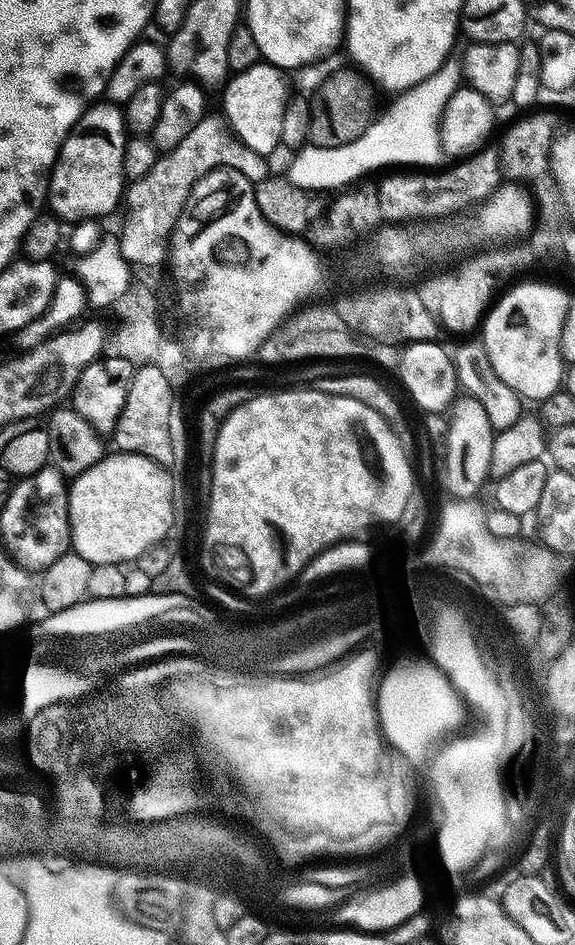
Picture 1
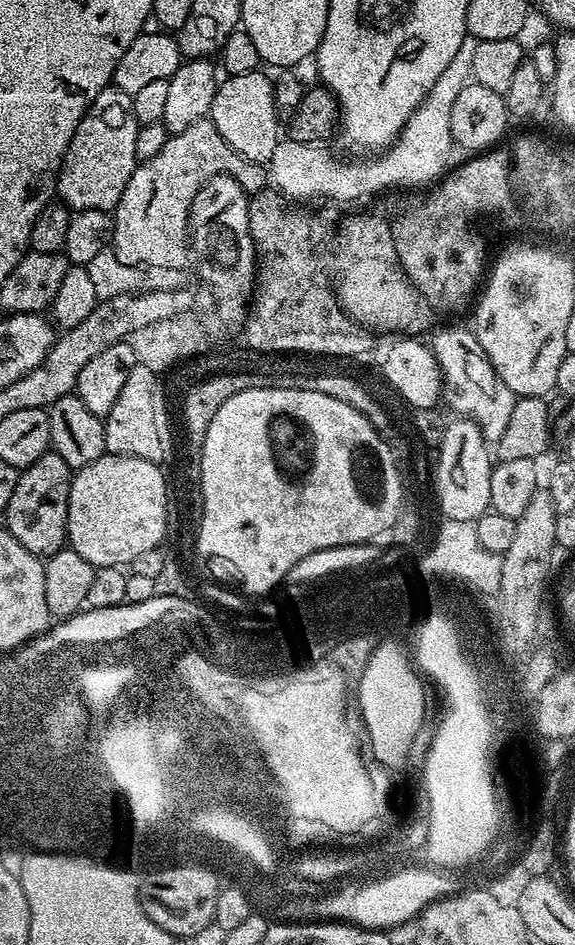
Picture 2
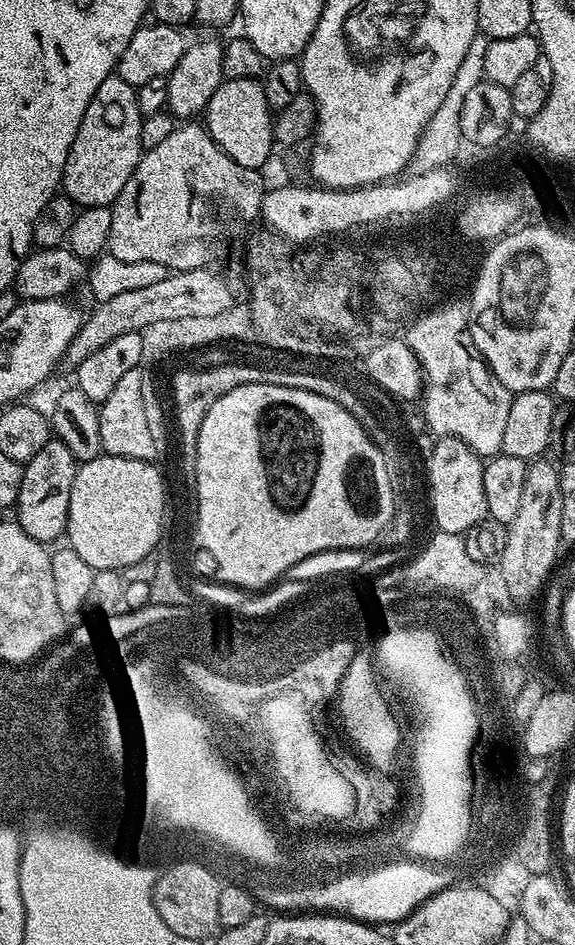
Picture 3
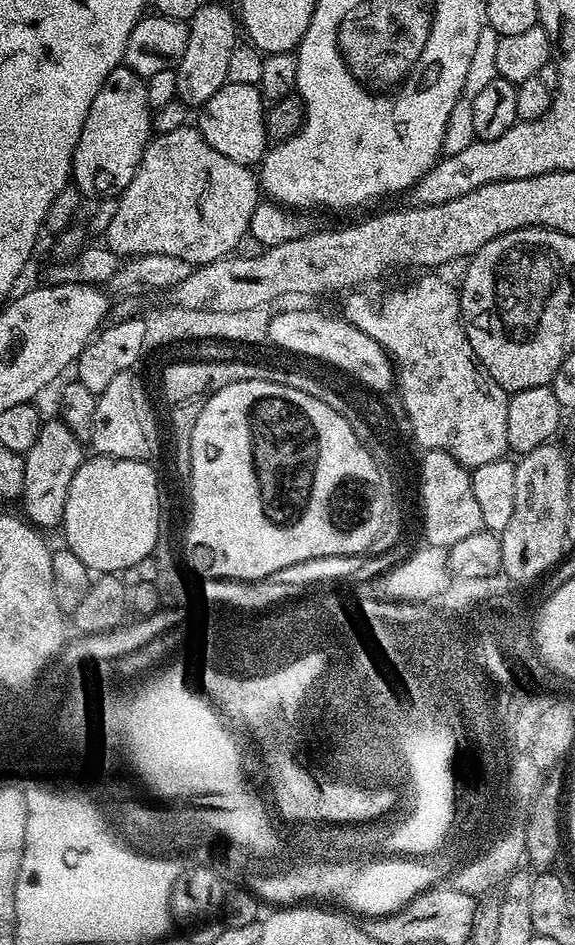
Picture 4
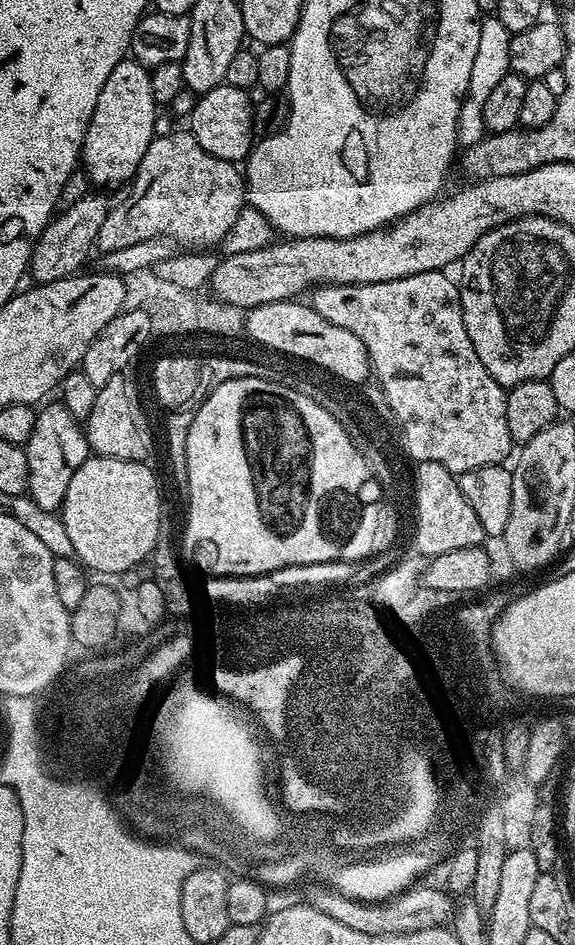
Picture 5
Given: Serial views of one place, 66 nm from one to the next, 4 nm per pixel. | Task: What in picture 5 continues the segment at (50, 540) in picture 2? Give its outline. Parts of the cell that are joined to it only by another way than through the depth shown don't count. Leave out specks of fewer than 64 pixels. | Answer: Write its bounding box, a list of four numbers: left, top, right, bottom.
[23,403,90,512]

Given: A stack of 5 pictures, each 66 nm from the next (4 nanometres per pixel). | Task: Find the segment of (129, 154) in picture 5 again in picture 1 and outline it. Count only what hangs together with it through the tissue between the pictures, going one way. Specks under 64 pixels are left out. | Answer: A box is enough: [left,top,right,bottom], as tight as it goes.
[46,102,130,222]

